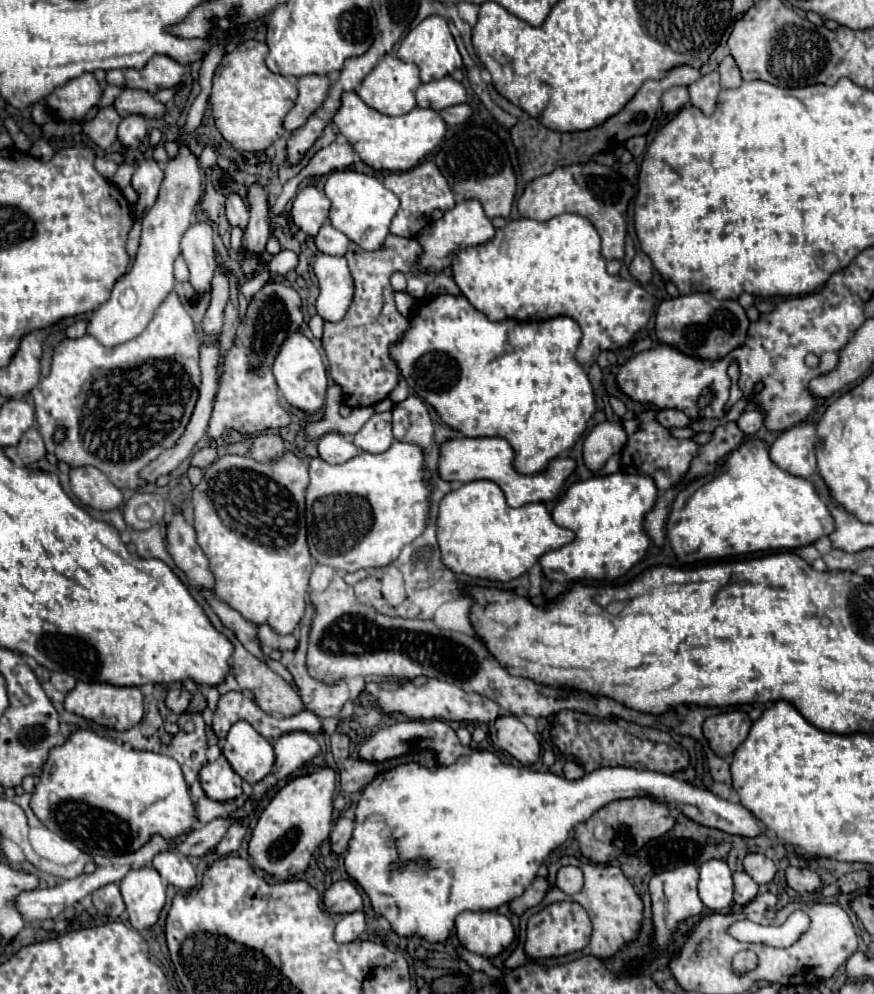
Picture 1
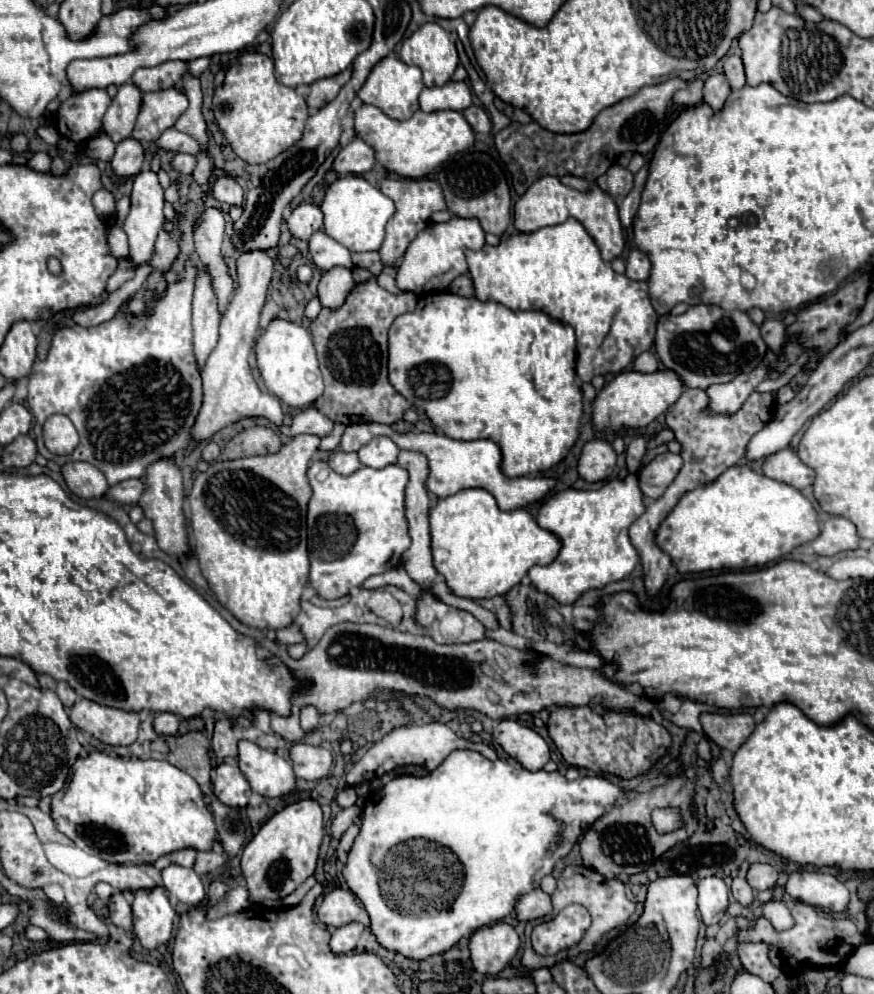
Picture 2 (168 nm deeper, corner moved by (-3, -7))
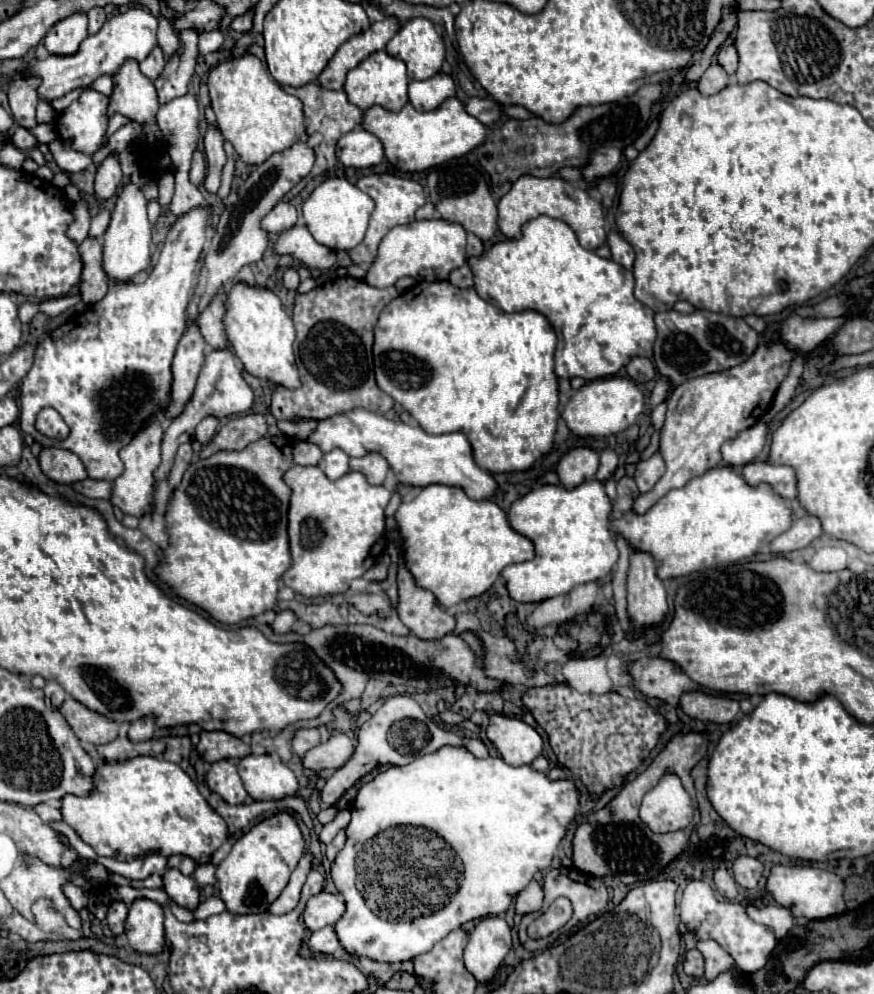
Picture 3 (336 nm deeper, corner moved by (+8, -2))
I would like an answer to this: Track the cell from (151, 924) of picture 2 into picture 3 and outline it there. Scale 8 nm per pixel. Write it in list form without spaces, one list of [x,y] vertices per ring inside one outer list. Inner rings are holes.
[[[136,899],[126,919],[128,943],[140,953],[160,953],[164,947],[164,913],[156,901]]]

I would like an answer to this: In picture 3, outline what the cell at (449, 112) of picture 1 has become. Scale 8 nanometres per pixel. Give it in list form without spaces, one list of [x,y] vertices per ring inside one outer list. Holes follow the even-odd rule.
[[[472,97],[466,103],[466,111],[476,117],[478,121],[482,121],[484,125],[492,125],[502,117],[502,111],[498,107],[498,103],[490,101],[490,99],[480,99],[480,97]]]

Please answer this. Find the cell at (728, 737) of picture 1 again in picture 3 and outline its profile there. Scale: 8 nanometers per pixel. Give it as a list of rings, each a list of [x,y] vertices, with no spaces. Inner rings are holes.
[[[684,693],[680,699],[680,707],[686,715],[700,721],[710,721],[716,725],[728,725],[738,719],[740,705],[728,697],[714,697],[706,693]]]

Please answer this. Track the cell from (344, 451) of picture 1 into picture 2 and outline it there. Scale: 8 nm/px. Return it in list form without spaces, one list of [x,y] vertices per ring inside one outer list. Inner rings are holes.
[[[335,450],[331,452],[329,456],[329,466],[337,472],[337,474],[343,474],[343,476],[349,476],[353,472],[357,472],[361,468],[361,462],[357,458],[355,452],[341,452],[341,450]]]

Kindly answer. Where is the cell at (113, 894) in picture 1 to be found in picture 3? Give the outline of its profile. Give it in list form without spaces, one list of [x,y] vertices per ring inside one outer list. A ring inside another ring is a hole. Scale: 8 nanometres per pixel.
[[[114,901],[114,903],[108,907],[106,925],[112,929],[112,933],[116,933],[116,935],[124,933],[126,915],[128,915],[128,907],[126,907],[122,901]]]

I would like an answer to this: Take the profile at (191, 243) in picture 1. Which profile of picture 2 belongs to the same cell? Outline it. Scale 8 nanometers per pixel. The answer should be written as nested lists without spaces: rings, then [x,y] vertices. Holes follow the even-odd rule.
[[[201,272],[193,296],[193,354],[199,370],[219,340],[219,322],[217,298],[213,298],[213,290],[209,290],[209,274]]]

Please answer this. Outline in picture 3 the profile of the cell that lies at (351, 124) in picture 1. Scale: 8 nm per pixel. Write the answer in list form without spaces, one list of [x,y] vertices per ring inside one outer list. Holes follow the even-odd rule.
[[[456,97],[446,99],[434,111],[416,111],[410,103],[406,103],[402,111],[392,113],[384,107],[374,105],[364,111],[362,127],[382,141],[384,155],[396,169],[410,173],[436,167],[454,157],[462,157],[486,139],[486,127],[478,119],[470,117],[464,111],[462,101]]]

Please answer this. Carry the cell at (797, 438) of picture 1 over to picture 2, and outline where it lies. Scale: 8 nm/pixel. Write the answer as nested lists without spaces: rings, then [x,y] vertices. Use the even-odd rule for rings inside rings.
[[[781,450],[773,456],[767,456],[763,462],[763,474],[767,478],[785,482],[797,490],[803,490],[805,486],[811,486],[815,480],[815,470],[805,466],[795,450]]]

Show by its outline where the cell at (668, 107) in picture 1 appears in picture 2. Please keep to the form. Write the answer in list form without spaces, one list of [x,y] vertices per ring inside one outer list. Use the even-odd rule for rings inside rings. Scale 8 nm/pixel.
[[[695,80],[689,82],[689,86],[685,90],[679,90],[673,96],[673,102],[681,104],[681,106],[695,106],[703,102],[703,80]]]

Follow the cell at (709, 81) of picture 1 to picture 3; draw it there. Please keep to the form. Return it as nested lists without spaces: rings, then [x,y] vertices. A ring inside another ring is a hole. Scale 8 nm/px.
[[[714,63],[714,65],[710,65],[710,67],[706,69],[706,73],[700,77],[700,81],[698,81],[698,91],[700,91],[702,95],[714,95],[714,93],[722,91],[722,89],[728,85],[728,81],[730,81],[730,77],[726,75],[726,71],[724,71],[718,63]]]

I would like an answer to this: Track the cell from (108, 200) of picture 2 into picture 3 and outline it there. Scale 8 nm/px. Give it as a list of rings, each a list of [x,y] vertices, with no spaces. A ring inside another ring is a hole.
[[[78,201],[74,205],[74,223],[68,229],[68,237],[76,243],[82,243],[88,237],[90,231],[90,207],[86,201]]]

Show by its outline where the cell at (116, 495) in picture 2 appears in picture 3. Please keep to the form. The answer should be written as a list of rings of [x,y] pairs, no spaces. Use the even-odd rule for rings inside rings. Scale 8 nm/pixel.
[[[84,479],[80,483],[74,483],[74,489],[86,497],[94,499],[110,499],[114,483],[110,481],[96,481],[96,479]]]

